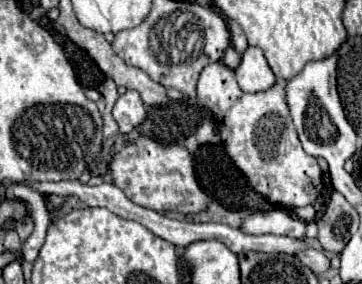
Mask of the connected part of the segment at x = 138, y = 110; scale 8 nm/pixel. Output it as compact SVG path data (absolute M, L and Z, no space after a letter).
M124 91L112 109L112 117L118 123L120 133L130 133L146 117L146 107L142 105L140 95L136 91Z

